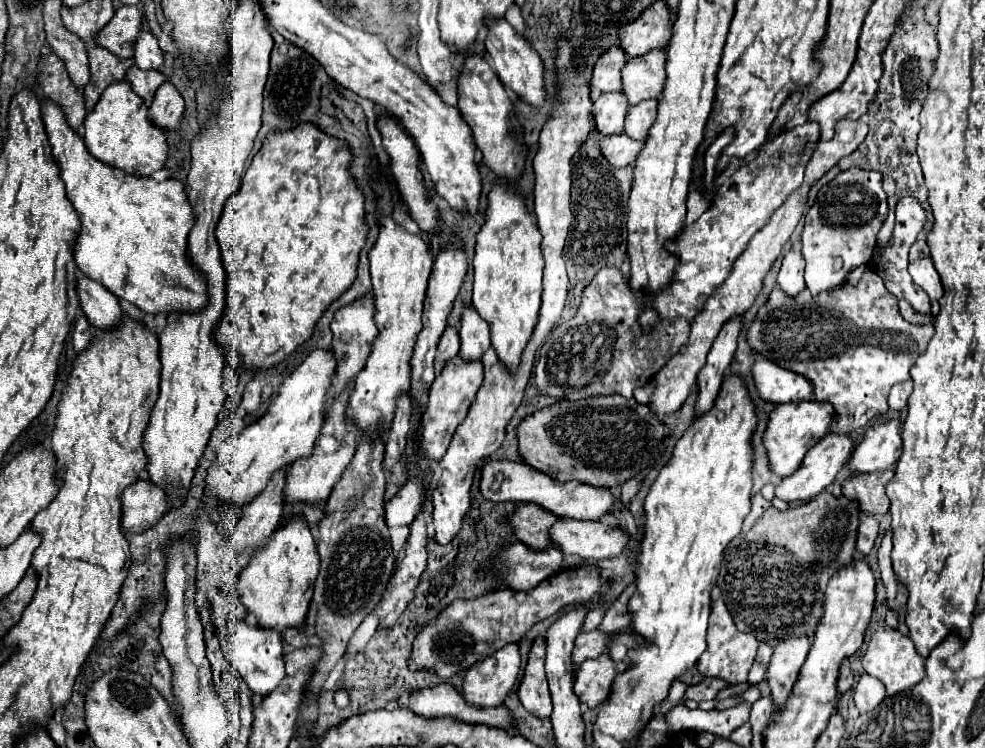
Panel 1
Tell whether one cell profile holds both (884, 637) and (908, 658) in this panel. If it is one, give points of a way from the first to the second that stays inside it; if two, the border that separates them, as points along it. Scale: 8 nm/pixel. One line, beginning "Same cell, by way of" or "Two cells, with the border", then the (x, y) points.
Same cell, by way of (894, 665)

